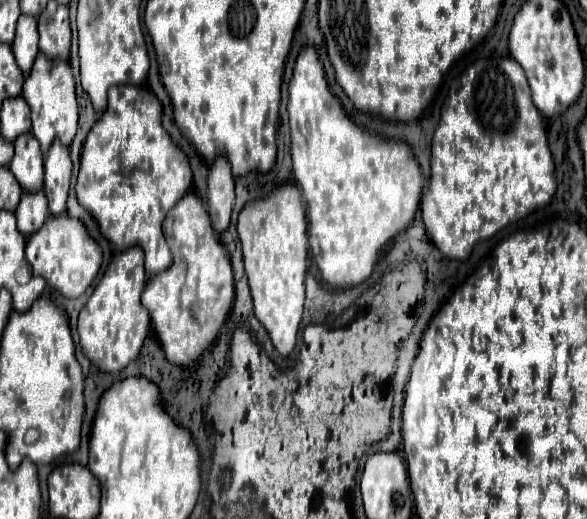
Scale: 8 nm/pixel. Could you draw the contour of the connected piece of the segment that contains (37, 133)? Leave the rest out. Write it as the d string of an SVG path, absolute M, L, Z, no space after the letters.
M39 52L29 76L25 78L23 98L33 108L33 136L39 140L41 152L45 154L55 138L61 140L61 144L69 146L77 130L77 94L69 60L51 60Z

